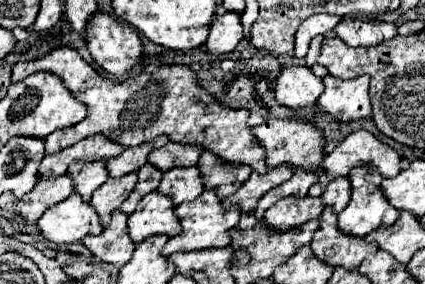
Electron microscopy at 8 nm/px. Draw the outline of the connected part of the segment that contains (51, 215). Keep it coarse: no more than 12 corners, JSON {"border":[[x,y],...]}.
{"border":[[78,193],[38,219],[48,241],[80,241],[104,227]]}

